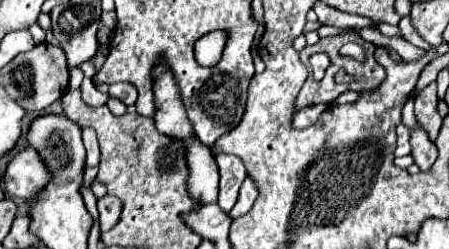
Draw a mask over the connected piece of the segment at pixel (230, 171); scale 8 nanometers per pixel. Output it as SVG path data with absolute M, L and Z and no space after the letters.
M215 153L215 161L219 165L221 173L221 185L219 185L219 207L223 211L229 211L239 195L239 187L247 175L245 165L241 163L239 157L235 155L225 155L225 153Z

